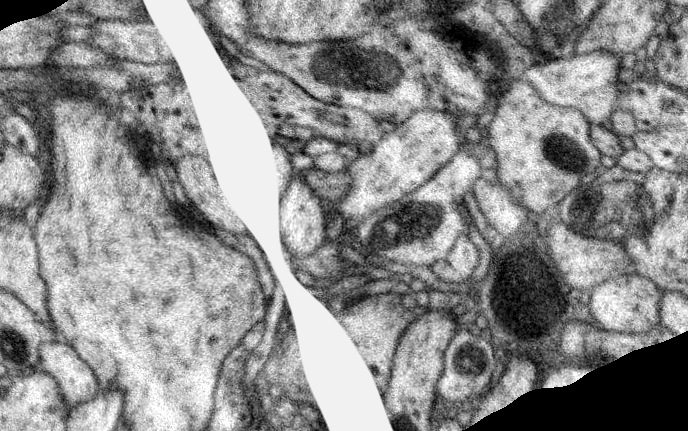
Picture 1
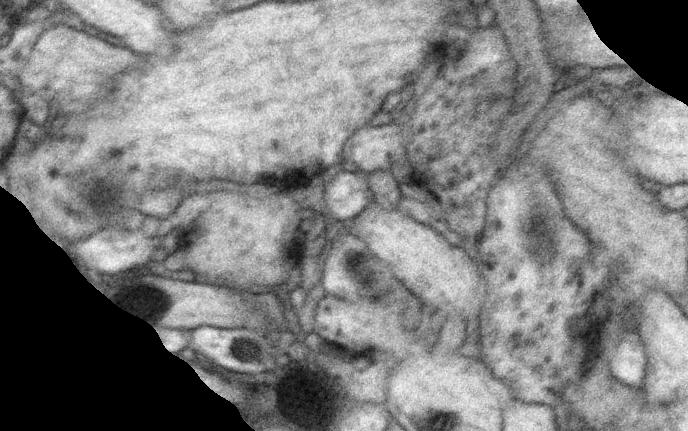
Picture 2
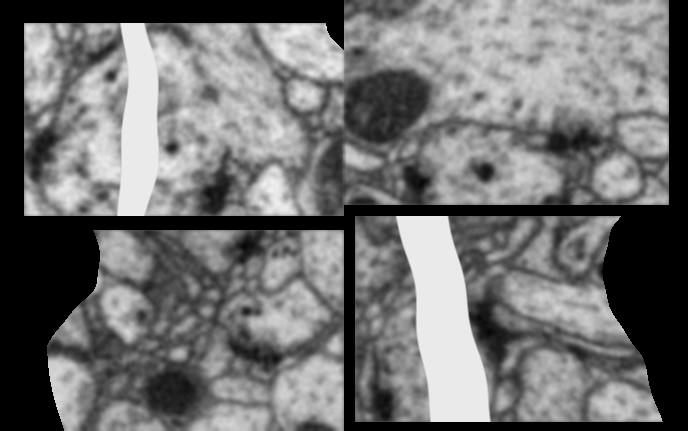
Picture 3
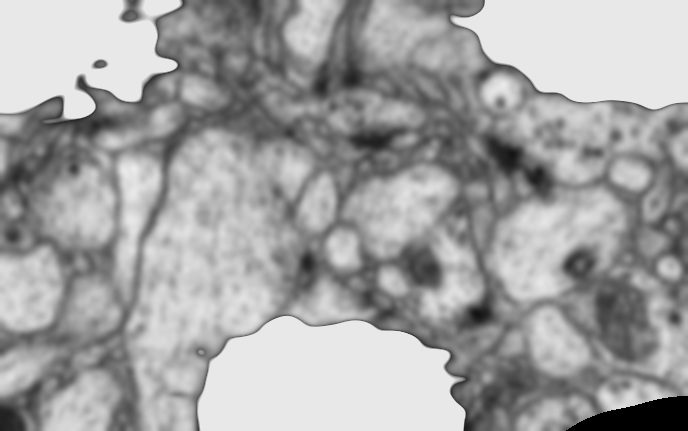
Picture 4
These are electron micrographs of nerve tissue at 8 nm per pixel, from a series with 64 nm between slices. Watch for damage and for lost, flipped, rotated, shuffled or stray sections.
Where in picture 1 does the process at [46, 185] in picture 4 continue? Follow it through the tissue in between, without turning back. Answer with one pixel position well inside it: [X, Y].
[13, 327]

